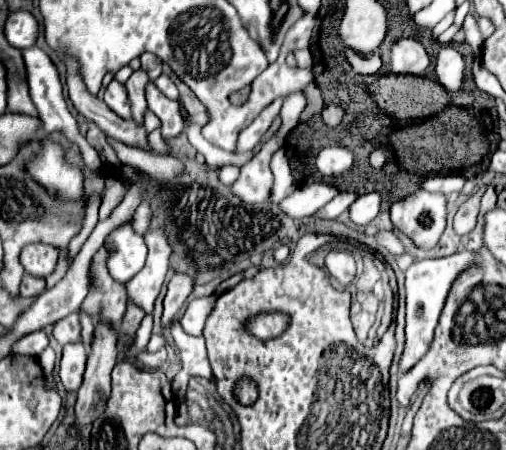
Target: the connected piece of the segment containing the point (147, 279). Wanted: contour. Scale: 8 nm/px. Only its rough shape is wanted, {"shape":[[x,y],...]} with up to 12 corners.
{"shape":[[165,228],[145,236],[149,256],[127,282],[145,312],[161,292],[173,246]]}

